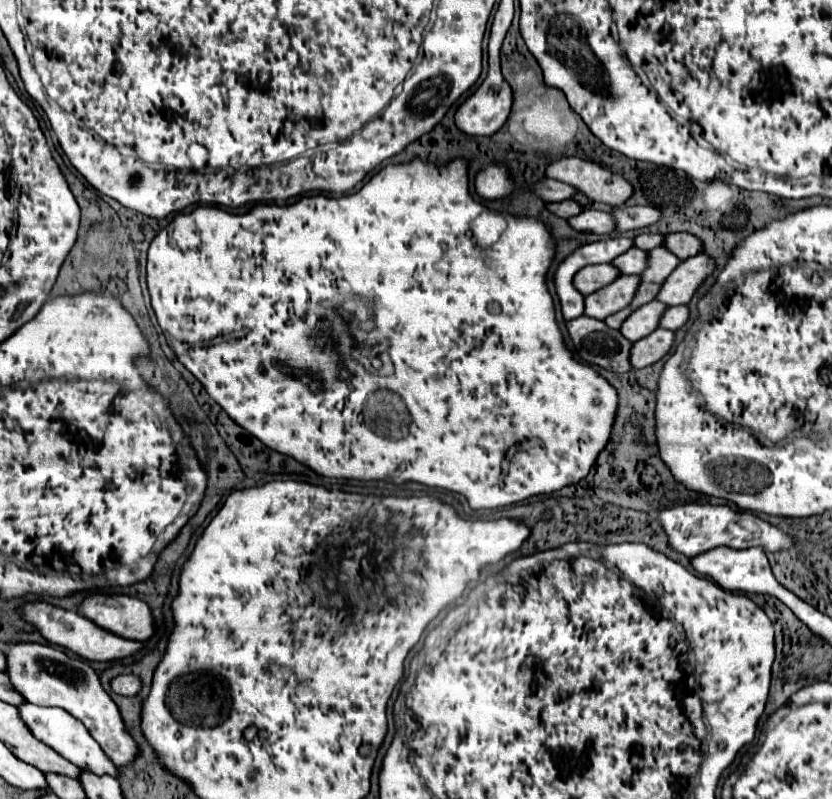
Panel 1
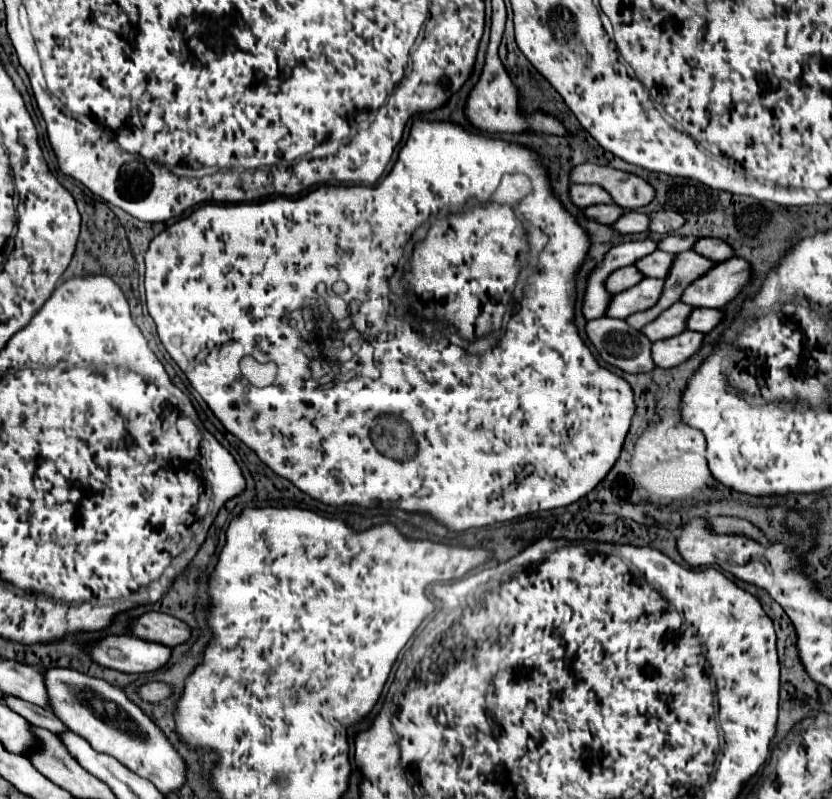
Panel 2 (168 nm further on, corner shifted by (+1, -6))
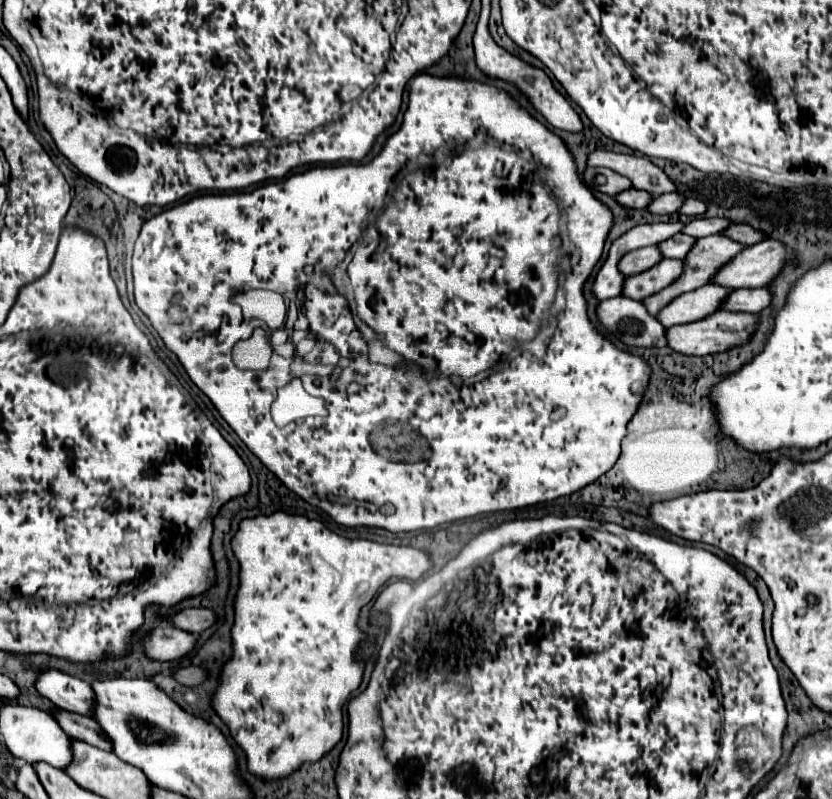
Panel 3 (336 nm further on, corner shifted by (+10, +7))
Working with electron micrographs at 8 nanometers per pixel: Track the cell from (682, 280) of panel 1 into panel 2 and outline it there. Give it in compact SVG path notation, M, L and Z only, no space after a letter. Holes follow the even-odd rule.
M732 257L728 261L718 263L704 277L694 281L684 291L682 301L694 307L722 309L740 295L740 291L752 281L752 277L754 273L752 267L748 267L748 261Z

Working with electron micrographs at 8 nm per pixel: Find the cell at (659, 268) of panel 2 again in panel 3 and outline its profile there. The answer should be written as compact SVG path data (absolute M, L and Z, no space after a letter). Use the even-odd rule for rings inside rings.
M675 234L671 238L667 238L665 242L659 242L657 248L663 254L663 258L683 258L683 254L687 254L687 250L691 250L691 242L695 238L687 236L687 234Z

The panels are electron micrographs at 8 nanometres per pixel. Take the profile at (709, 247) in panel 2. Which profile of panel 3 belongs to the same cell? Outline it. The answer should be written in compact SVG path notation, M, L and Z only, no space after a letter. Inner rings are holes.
M731 224L727 230L719 232L739 244L745 244L745 246L751 246L759 240L763 240L763 234L759 234L759 230L751 230L751 226L743 226L743 224Z

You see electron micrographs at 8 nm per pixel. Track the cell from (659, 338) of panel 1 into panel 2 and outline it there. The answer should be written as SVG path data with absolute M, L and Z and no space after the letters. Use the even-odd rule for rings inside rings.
M684 331L676 337L656 341L652 347L652 359L658 367L676 367L700 351L704 343L704 333Z

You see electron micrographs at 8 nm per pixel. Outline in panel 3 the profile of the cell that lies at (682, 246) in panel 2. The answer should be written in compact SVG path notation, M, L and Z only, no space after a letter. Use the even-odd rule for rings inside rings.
M695 218L689 224L683 226L683 234L689 234L693 238L703 238L703 236L711 236L717 234L719 230L725 230L731 222L721 220L721 218Z

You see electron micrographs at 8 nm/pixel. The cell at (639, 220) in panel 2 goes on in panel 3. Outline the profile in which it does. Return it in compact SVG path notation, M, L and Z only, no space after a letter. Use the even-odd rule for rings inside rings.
M657 194L651 198L647 204L649 214L673 214L681 206L681 196L679 194Z

